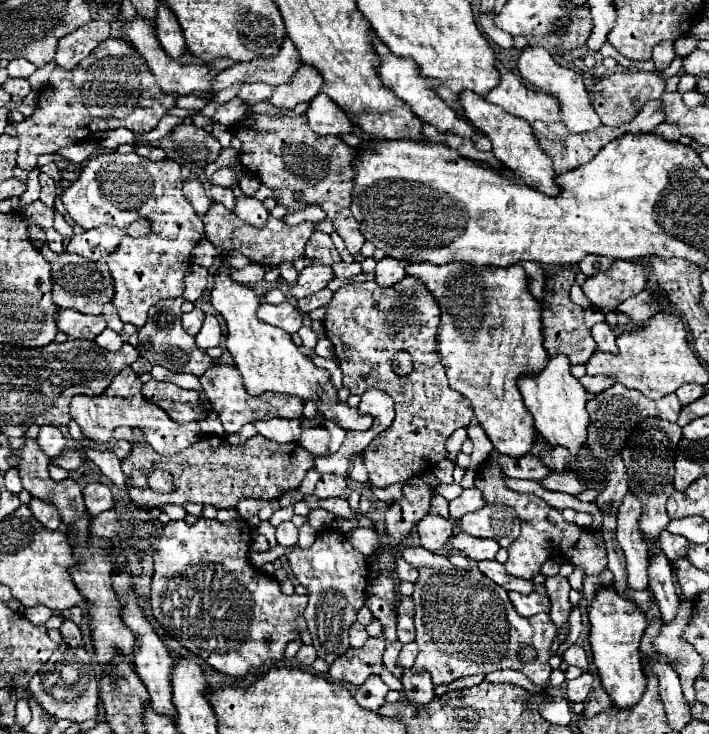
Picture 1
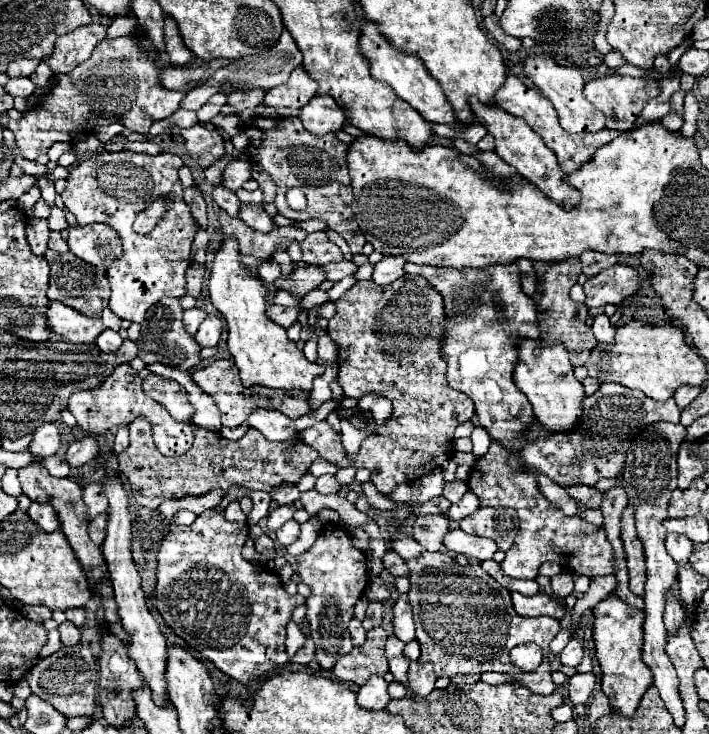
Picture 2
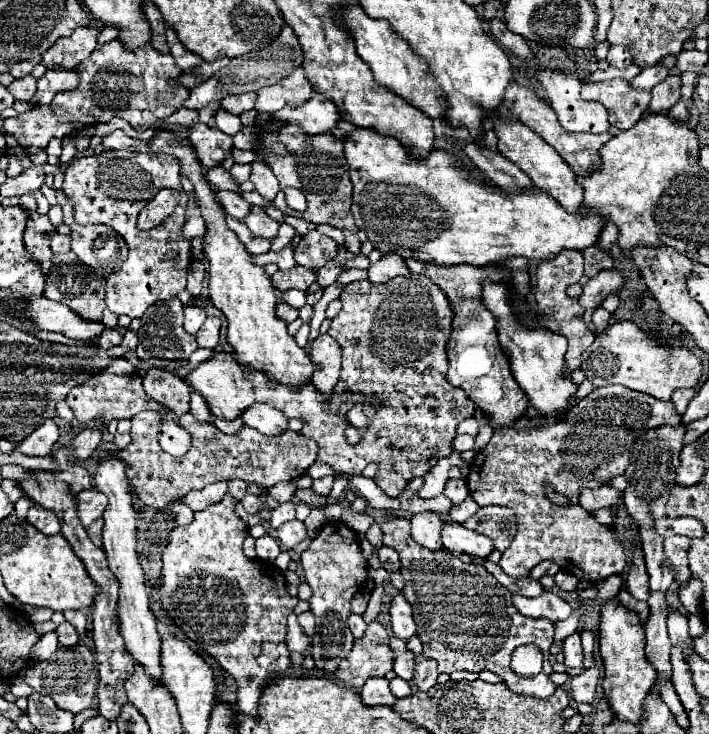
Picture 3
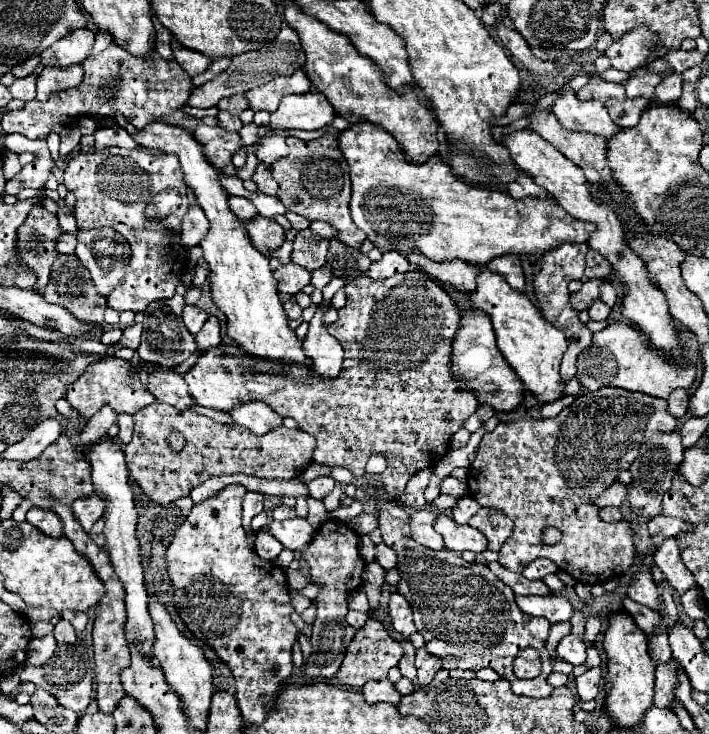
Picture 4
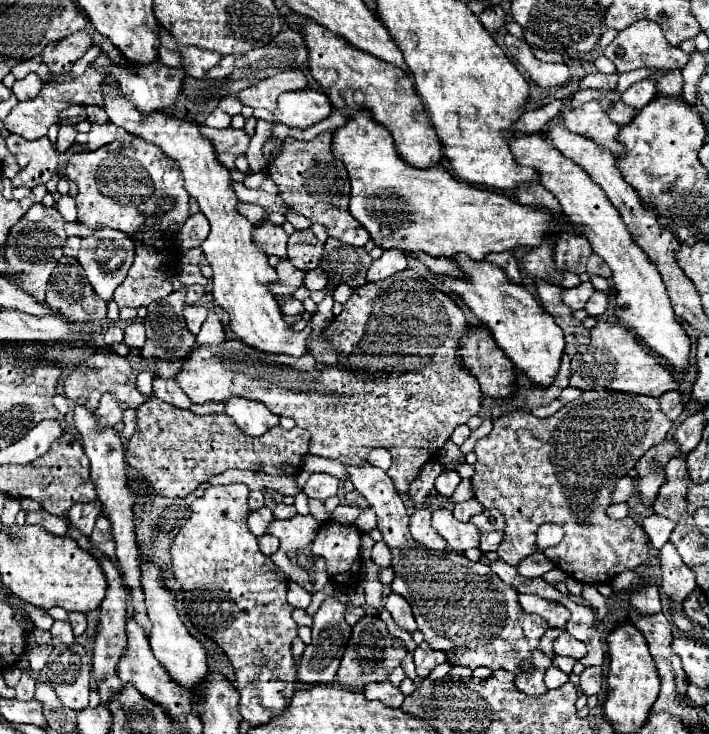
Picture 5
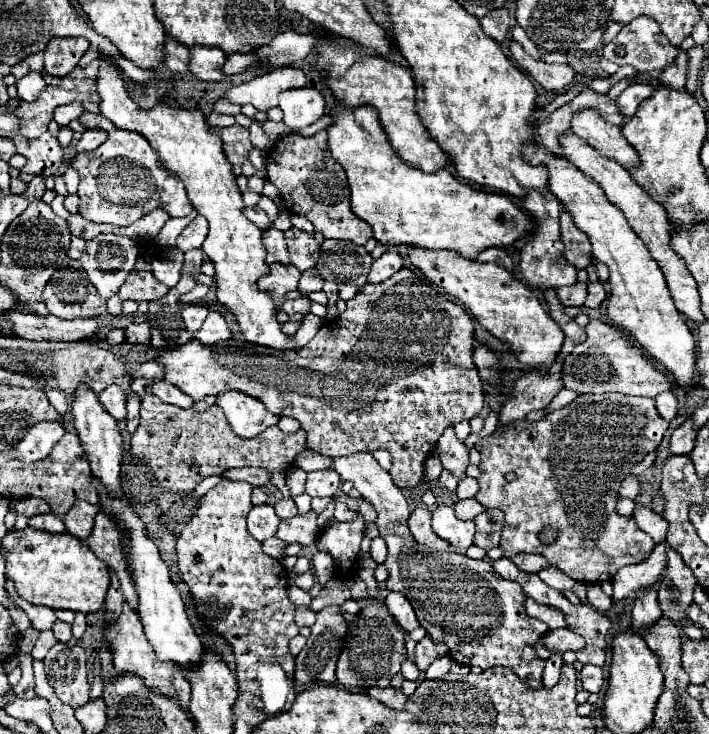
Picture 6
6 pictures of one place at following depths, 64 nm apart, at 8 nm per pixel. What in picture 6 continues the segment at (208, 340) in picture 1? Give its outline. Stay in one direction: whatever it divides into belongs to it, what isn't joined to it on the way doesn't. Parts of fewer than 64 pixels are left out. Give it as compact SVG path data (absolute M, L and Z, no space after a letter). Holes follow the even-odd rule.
M212 310L208 314L208 318L204 320L202 328L198 330L196 340L200 340L206 346L212 346L212 344L218 344L218 342L226 342L228 338L232 338L232 334L228 330L228 324L226 324L224 316L220 312Z

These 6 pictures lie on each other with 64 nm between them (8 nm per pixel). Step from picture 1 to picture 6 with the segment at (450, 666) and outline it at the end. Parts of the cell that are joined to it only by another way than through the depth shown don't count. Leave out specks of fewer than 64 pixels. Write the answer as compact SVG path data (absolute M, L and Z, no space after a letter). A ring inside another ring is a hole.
M356 452L352 456L336 458L334 466L342 480L352 480L362 498L372 502L378 514L376 526L380 530L380 538L384 538L388 544L386 568L390 578L386 580L386 588L402 592L410 600L426 634L432 640L446 644L450 648L450 658L458 664L480 666L484 670L508 666L512 672L516 672L516 676L524 678L528 688L540 688L544 660L538 658L534 646L538 638L548 632L548 624L526 614L526 596L520 584L496 576L490 562L472 560L454 550L442 552L414 544L406 526L410 516L408 502L400 488L392 482L390 474L380 468L370 452Z

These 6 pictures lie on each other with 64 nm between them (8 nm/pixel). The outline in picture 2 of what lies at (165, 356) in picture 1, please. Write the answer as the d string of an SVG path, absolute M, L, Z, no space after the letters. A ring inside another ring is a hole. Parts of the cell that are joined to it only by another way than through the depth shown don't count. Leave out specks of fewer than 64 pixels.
M162 298L158 304L154 304L148 310L136 344L138 344L138 358L142 358L146 364L160 362L178 370L192 370L202 364L200 344L182 326L182 308L178 298Z

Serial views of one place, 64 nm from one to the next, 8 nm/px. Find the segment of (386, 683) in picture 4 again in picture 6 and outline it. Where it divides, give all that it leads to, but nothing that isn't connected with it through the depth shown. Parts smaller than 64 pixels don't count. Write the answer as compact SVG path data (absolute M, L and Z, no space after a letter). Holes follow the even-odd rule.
M388 686L388 688L370 688L368 696L380 700L382 704L386 704L388 708L394 708L394 710L402 710L404 702L406 702L406 696L402 694L402 690L396 690L392 686Z

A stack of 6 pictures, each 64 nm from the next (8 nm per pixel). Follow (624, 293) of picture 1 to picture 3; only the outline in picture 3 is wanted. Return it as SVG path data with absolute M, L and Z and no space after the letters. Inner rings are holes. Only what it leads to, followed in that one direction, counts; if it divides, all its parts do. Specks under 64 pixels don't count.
M602 270L584 284L584 292L578 302L586 310L598 308L608 296L620 296L622 288L624 288L624 278L618 270Z

